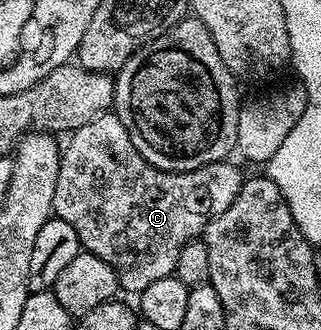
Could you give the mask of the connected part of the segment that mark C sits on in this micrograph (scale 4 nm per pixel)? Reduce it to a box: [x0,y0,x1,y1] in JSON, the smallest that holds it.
[52,114,242,294]

